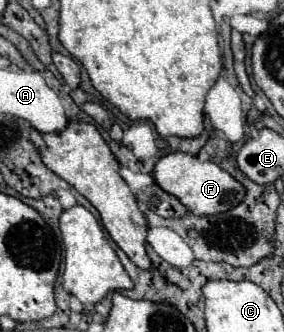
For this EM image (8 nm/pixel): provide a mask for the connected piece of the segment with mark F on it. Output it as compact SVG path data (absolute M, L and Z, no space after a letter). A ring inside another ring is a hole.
M169 153L159 159L155 165L153 177L161 189L173 193L191 213L195 215L219 215L235 205L239 205L245 197L245 187L231 177L225 169L221 169L215 161L201 161L195 155L187 153Z

